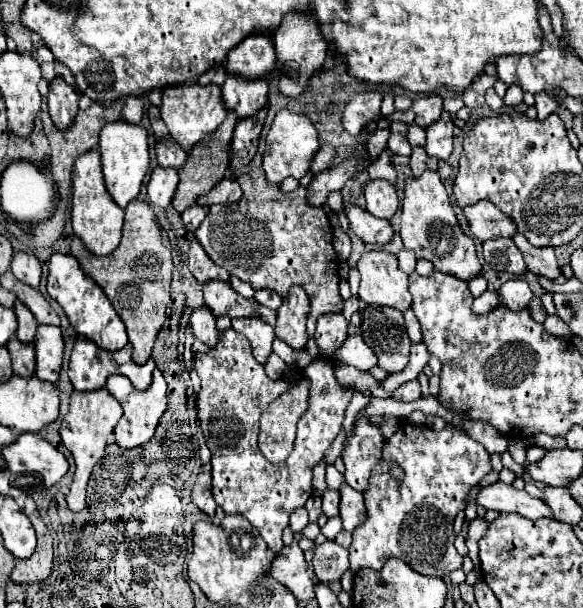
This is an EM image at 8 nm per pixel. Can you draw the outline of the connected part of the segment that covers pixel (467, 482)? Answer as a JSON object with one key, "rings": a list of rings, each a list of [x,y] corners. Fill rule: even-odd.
{"rings":[[[401,422],[397,432],[389,440],[385,440],[383,458],[371,470],[369,488],[363,492],[367,518],[361,526],[357,526],[357,530],[353,530],[353,542],[349,546],[351,570],[361,568],[381,570],[389,558],[399,558],[405,564],[409,564],[415,572],[425,576],[443,578],[449,572],[459,570],[463,564],[463,556],[453,546],[455,540],[453,520],[457,512],[463,510],[463,498],[469,492],[469,488],[479,484],[489,472],[491,472],[489,452],[483,448],[483,444],[471,440],[465,432],[455,430],[449,424],[443,430],[433,430],[429,426],[415,426],[411,422]],[[391,462],[397,462],[405,472],[401,484],[397,484],[389,474]]]}

